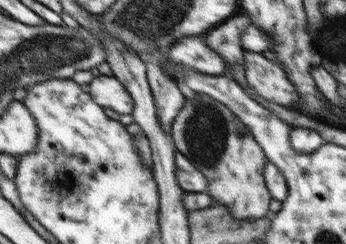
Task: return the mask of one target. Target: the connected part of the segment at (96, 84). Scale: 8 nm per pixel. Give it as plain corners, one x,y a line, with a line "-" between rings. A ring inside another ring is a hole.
100,74
88,84
86,92
100,107
112,109
121,115
132,114
134,107
132,97
124,85
113,76
106,77

